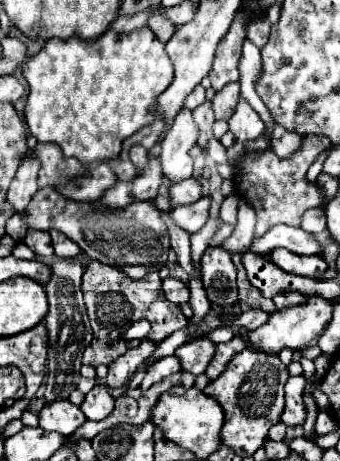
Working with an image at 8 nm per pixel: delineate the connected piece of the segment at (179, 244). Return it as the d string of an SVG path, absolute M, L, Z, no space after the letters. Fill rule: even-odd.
M161 211L161 219L167 225L167 235L171 237L171 247L177 253L177 259L181 263L181 267L187 273L193 273L193 265L191 265L191 253L189 253L189 233L185 229L181 229L179 225L173 223L173 219L169 217L167 211Z

